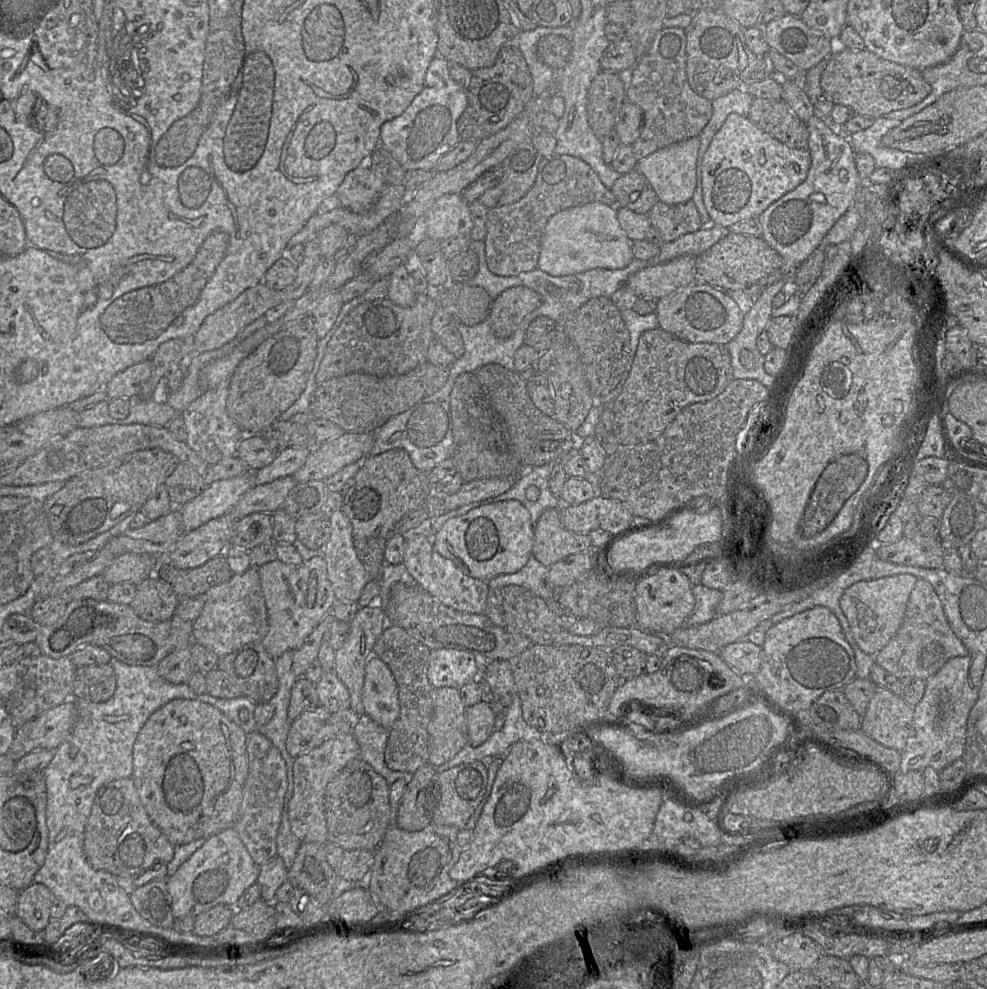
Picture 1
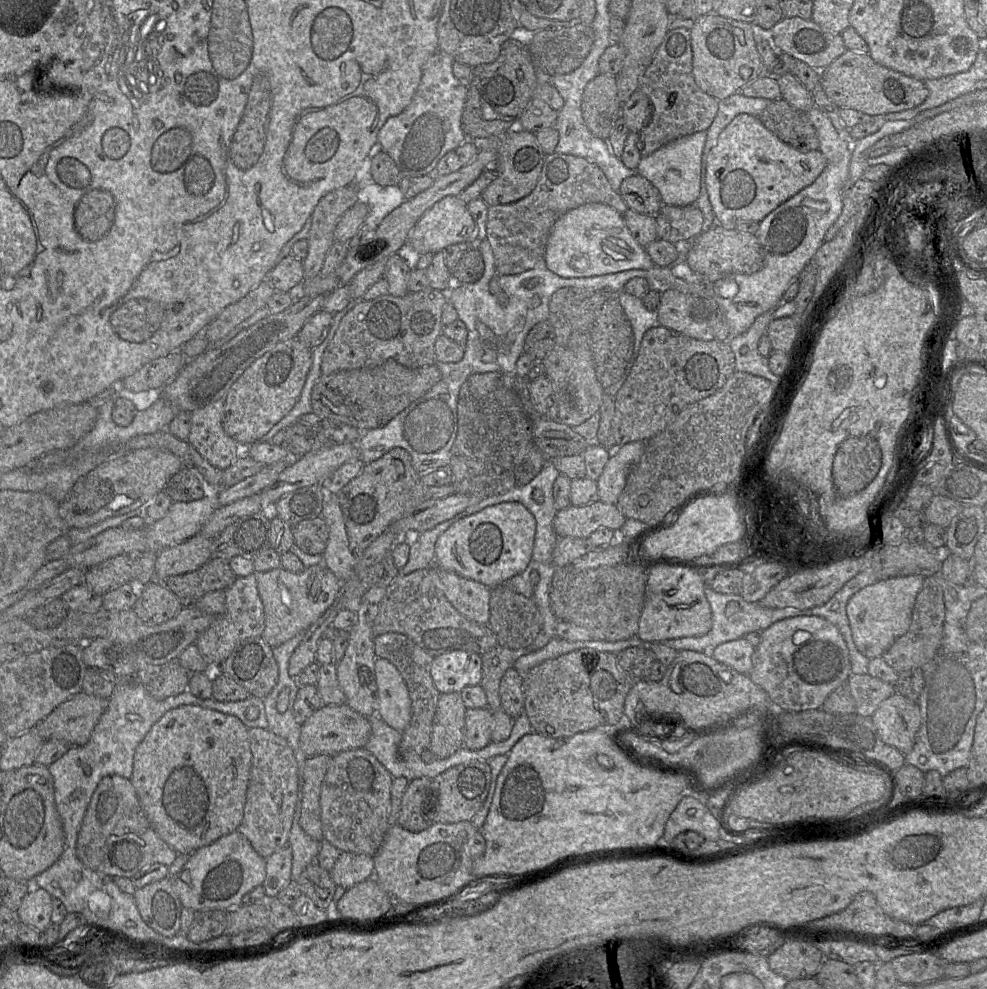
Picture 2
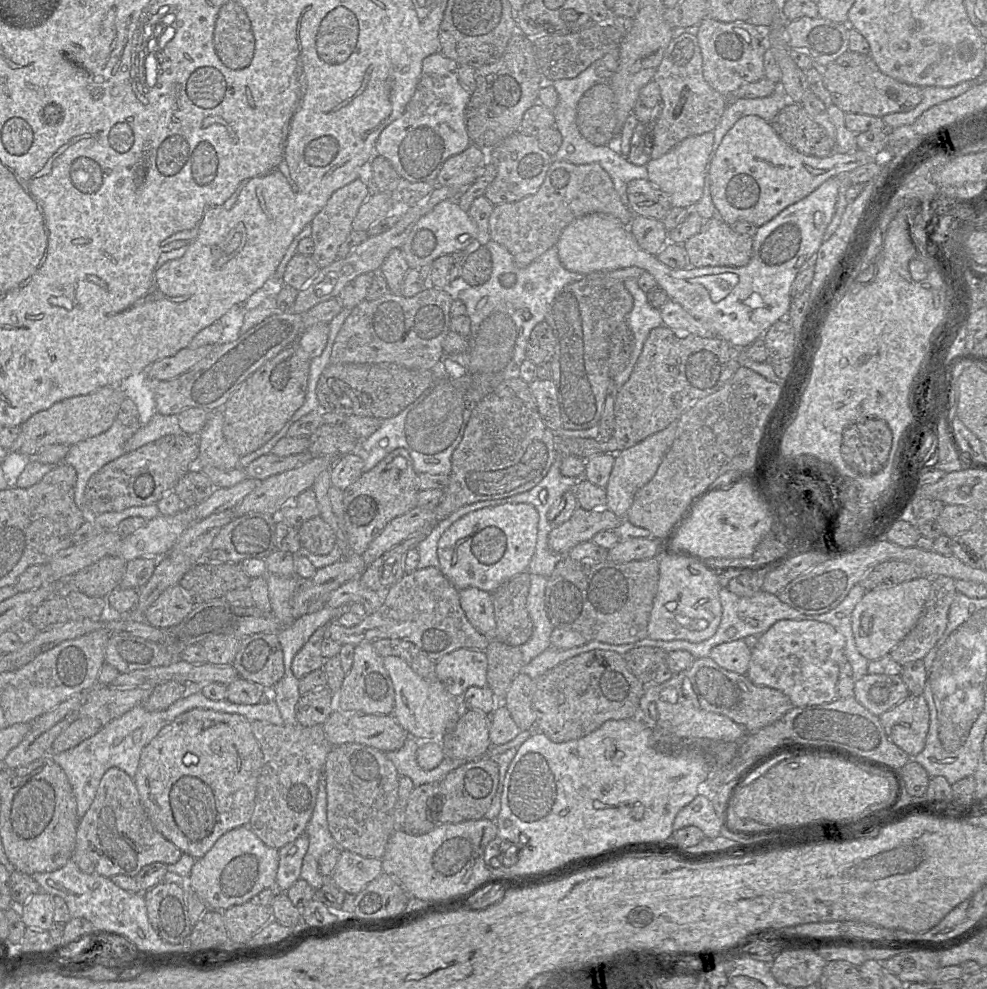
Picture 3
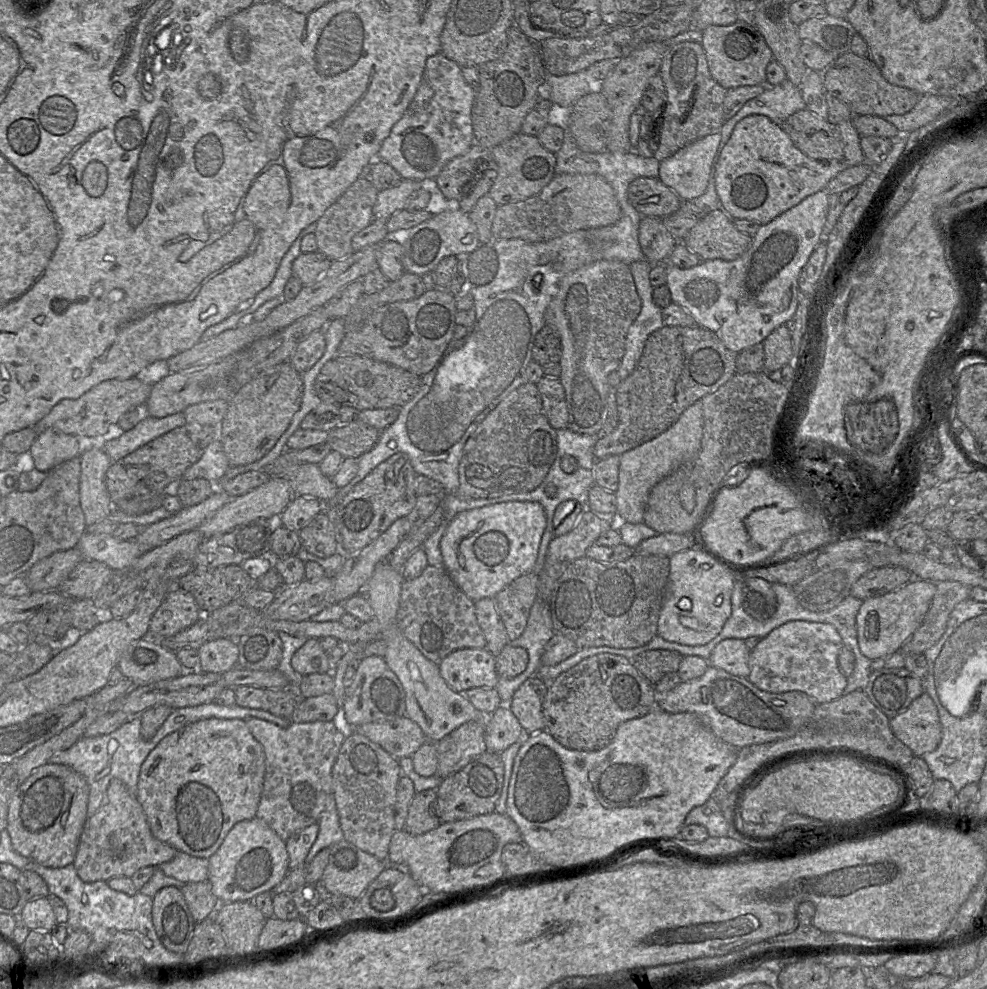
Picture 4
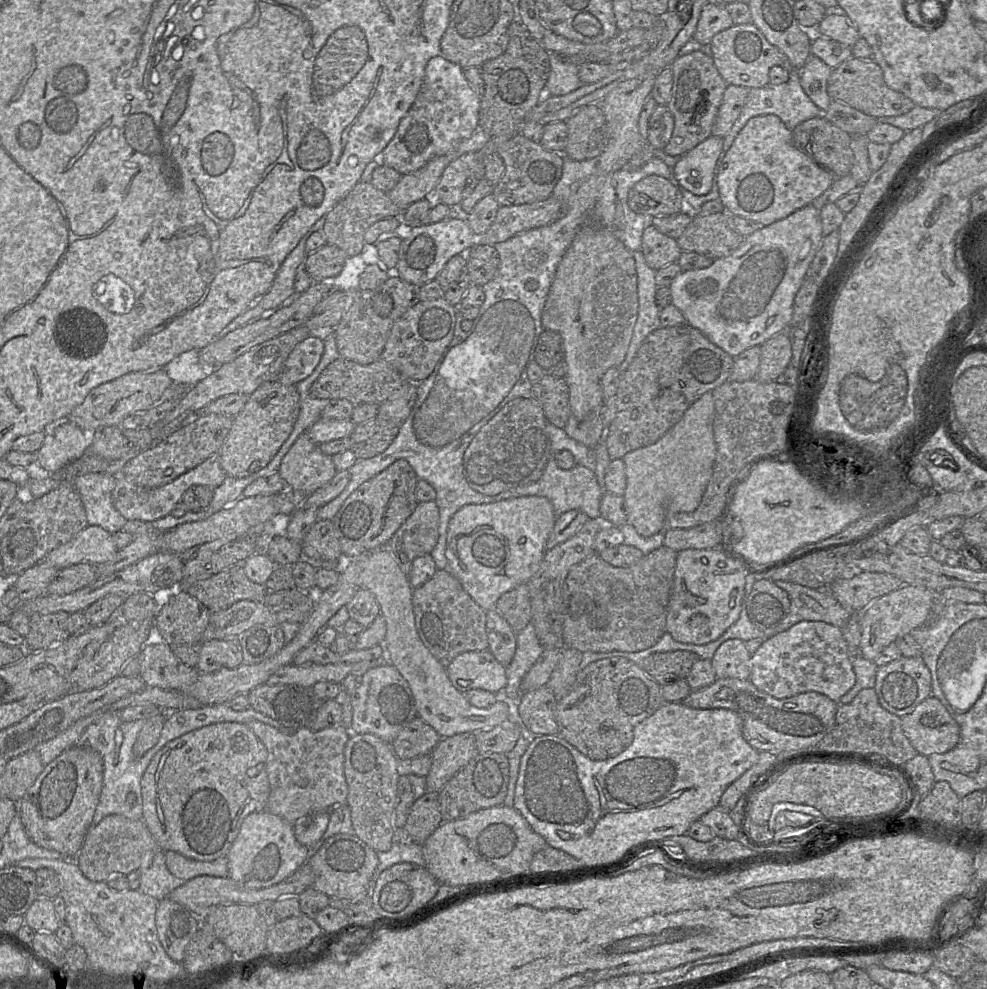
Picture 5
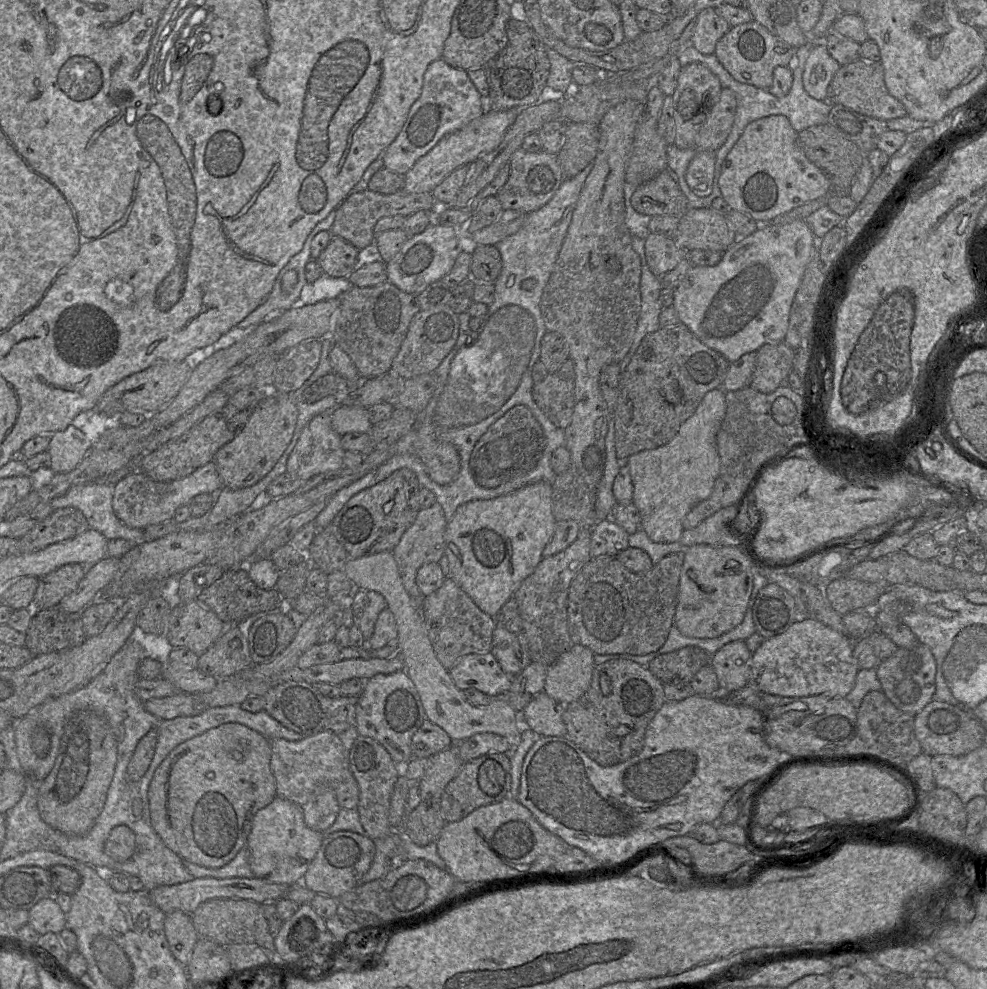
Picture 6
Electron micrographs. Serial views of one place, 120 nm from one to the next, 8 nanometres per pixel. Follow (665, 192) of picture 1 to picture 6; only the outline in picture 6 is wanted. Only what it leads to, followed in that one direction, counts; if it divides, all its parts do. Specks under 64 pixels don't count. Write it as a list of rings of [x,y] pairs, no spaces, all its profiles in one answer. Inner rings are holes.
[[[698,150],[686,171],[686,182],[699,197],[707,197],[713,188],[715,152]]]

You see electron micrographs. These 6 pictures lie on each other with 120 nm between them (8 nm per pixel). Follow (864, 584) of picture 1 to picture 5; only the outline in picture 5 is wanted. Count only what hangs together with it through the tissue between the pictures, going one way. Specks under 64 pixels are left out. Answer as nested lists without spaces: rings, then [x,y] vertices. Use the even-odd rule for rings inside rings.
[[[902,585],[897,590],[871,601],[862,612],[859,654],[874,661],[889,644],[923,626],[929,619],[934,601],[933,591],[912,585]]]

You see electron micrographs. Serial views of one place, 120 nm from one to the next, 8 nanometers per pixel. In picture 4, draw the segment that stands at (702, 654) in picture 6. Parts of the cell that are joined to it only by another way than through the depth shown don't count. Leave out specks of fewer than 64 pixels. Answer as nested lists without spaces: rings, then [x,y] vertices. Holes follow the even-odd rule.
[[[654,649],[642,652],[629,660],[651,684],[655,685],[667,673],[677,672],[683,657],[676,651]]]

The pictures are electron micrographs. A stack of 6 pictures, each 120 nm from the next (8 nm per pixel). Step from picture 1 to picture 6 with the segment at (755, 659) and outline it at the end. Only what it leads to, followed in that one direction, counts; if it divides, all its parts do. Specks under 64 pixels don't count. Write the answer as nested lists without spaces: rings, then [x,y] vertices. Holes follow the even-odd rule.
[[[732,641],[721,647],[711,659],[723,693],[743,688],[750,683],[752,653],[745,641]]]

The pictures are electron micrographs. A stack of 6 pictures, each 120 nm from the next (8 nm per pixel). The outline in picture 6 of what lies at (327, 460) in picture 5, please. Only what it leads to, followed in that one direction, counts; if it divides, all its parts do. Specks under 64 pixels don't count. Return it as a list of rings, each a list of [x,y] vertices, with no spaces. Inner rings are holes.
[[[329,413],[314,417],[304,427],[289,456],[286,473],[309,480],[341,469],[345,454],[341,440],[342,436],[332,427]]]

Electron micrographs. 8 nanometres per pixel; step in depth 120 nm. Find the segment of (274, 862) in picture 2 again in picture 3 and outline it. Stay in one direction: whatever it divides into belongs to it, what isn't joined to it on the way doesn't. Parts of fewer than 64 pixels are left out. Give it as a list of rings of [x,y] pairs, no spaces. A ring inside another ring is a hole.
[[[303,833],[278,849],[279,863],[274,887],[277,892],[286,892],[300,878],[302,861],[308,846],[309,839]]]

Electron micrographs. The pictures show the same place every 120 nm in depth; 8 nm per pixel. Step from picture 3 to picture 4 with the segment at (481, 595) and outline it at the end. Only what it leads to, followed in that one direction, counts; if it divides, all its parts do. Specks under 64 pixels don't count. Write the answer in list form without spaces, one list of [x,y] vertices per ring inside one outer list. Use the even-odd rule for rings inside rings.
[[[479,599],[474,606],[477,622],[486,639],[486,649],[496,656],[510,641],[494,599]]]

